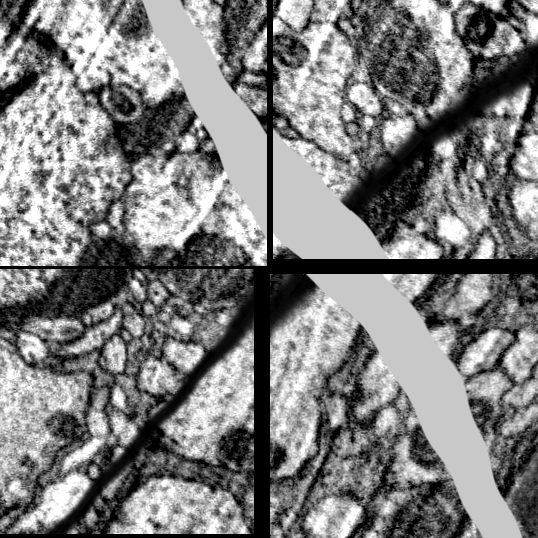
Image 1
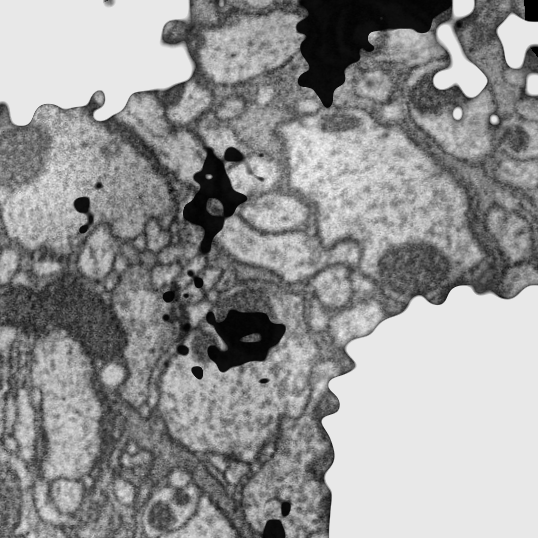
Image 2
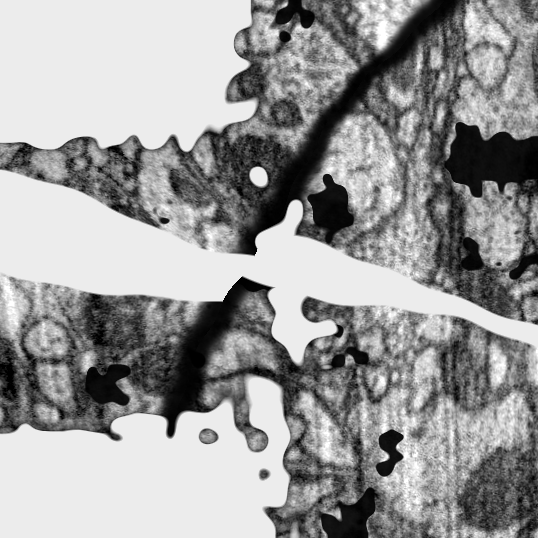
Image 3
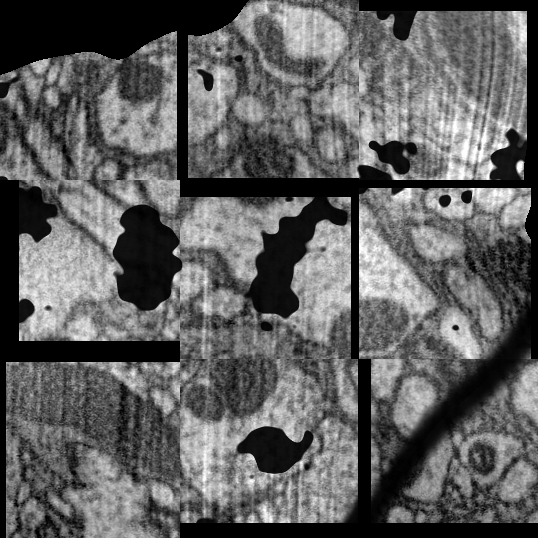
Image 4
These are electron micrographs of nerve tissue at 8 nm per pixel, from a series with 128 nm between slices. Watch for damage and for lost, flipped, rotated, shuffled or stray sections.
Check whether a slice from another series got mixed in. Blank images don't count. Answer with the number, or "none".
none

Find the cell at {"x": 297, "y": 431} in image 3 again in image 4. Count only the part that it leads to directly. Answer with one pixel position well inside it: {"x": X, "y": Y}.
{"x": 189, "y": 279}

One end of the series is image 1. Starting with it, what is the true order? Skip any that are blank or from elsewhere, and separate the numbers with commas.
1, 4, 2, 3

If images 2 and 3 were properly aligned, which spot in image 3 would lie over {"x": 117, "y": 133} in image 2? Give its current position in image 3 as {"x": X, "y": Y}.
{"x": 413, "y": 499}

